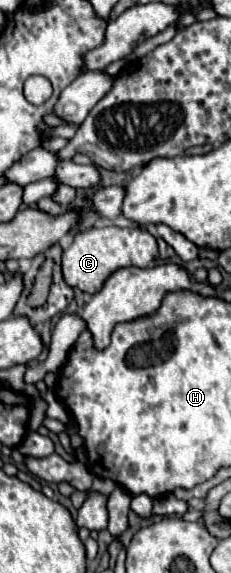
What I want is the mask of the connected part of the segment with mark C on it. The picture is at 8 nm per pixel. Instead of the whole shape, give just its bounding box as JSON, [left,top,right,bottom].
[63,228,157,294]

